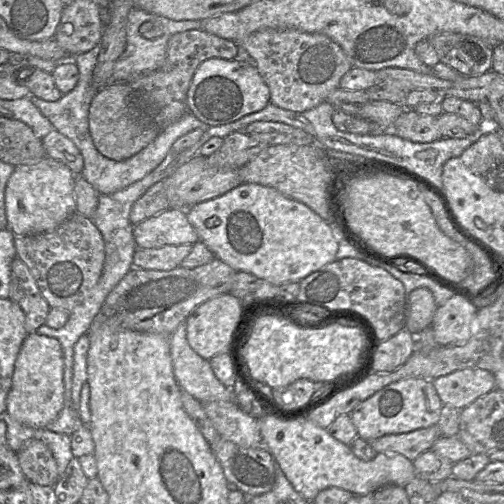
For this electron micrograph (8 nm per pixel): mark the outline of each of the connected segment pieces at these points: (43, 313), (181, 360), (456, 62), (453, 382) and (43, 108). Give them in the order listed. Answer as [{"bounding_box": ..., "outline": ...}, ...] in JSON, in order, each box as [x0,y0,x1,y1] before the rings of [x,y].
[{"bounding_box":[9,257,50,334],"outline":[[[19,257],[11,262],[9,299],[14,301],[25,314],[25,328],[28,334],[45,324],[50,306],[41,295],[28,267]]]},{"bounding_box":[169,322,235,402],"outline":[[[181,322],[169,337],[173,373],[182,390],[185,390],[200,402],[225,401],[235,402],[233,389],[226,387],[215,376],[209,360],[199,356],[189,345],[186,338],[186,323]]]},{"bounding_box":[427,32,493,76],"outline":[[[442,32],[427,39],[436,50],[440,62],[463,76],[479,76],[492,70],[493,48],[478,37]]]},{"bounding_box":[432,368,496,410],"outline":[[[467,368],[440,376],[432,384],[443,405],[462,410],[496,388],[494,373]]]},{"bounding_box":[30,44,100,141],"outline":[[[98,44],[88,52],[81,53],[71,58],[78,67],[79,79],[75,87],[70,92],[63,94],[59,100],[51,102],[35,96],[30,96],[31,101],[51,122],[54,129],[71,141],[73,140],[73,137],[75,138],[75,136],[79,136],[79,134],[86,137],[86,141],[88,141],[89,108],[93,97],[98,91],[93,86],[92,75],[99,53],[100,46]]]}]

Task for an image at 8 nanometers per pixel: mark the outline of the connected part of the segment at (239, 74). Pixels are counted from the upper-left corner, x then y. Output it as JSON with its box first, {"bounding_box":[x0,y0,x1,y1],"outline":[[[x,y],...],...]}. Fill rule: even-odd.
{"bounding_box":[186,58,270,126],"outline":[[[211,58],[197,67],[186,103],[187,110],[204,124],[218,126],[265,108],[270,103],[270,91],[253,61],[249,63],[240,59]]]}

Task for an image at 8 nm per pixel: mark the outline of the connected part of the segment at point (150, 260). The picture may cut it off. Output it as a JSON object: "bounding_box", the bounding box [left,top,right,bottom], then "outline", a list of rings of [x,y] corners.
{"bounding_box":[133,244,193,270],"outline":[[[193,244],[168,245],[161,248],[138,249],[133,267],[144,270],[172,270],[190,254]]]}

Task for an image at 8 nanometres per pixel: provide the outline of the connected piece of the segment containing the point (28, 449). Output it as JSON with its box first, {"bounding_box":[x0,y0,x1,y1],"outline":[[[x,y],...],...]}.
{"bounding_box":[16,439,60,487],"outline":[[[29,439],[16,453],[27,480],[41,486],[53,487],[57,483],[60,478],[57,463],[44,442]]]}

